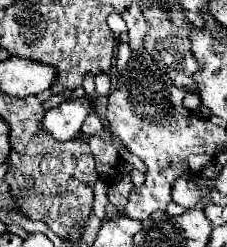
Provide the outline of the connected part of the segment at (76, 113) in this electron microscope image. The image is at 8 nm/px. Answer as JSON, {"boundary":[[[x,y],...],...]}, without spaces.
{"boundary":[[[88,97],[66,99],[58,107],[50,109],[44,117],[44,129],[56,139],[74,139],[88,113],[92,111],[92,101]]]}

